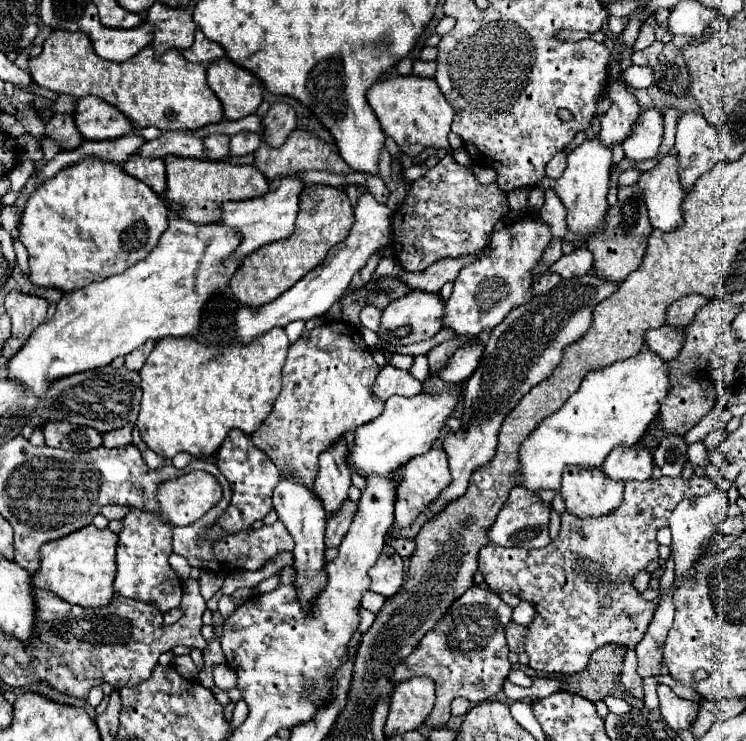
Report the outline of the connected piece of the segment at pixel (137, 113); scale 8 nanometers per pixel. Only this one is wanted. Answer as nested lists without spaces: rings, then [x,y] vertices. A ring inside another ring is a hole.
[[[52,31],[44,41],[42,53],[28,61],[28,69],[34,83],[40,87],[72,97],[100,97],[120,109],[138,129],[158,127],[160,131],[194,131],[224,119],[222,103],[206,83],[204,63],[190,63],[176,49],[156,59],[154,49],[148,45],[132,59],[112,63],[96,55],[92,41],[84,33]]]

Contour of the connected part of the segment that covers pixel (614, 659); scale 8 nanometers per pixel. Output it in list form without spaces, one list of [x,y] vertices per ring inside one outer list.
[[[618,643],[596,649],[590,655],[586,671],[580,671],[580,675],[560,675],[562,689],[574,691],[574,693],[590,699],[592,703],[604,699],[606,695],[614,695],[614,697],[626,699],[626,702],[634,708],[644,708],[644,702],[630,697],[630,693],[620,683],[624,653],[626,653],[626,649],[620,647]]]

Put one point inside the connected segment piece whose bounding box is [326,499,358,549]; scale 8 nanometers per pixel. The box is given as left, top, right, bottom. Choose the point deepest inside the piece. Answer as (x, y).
(338, 524)

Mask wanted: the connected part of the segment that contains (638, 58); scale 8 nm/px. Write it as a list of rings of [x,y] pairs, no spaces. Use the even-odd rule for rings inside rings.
[[[654,41],[650,47],[646,47],[644,51],[636,51],[632,53],[632,63],[634,65],[650,65],[654,67],[658,61],[658,55],[662,51],[662,41]]]

